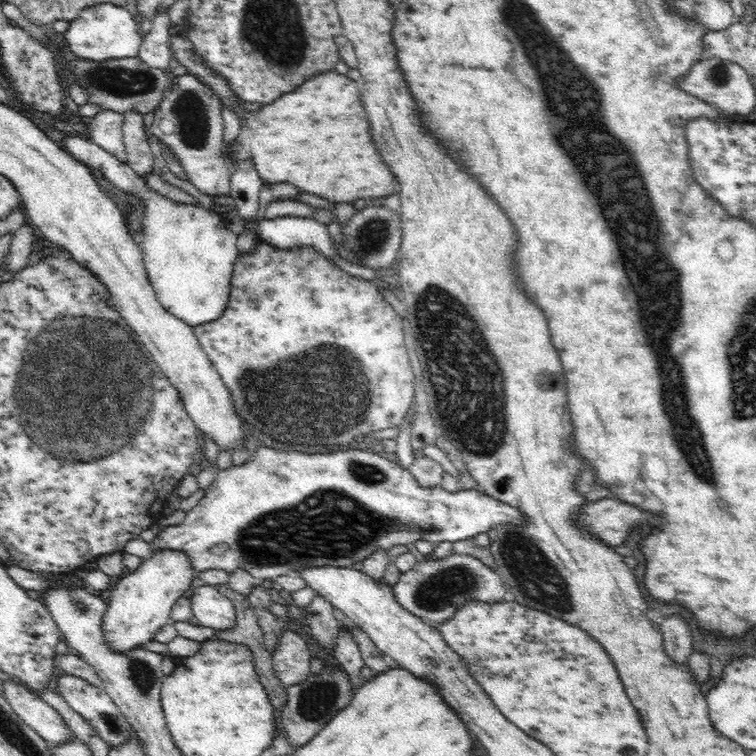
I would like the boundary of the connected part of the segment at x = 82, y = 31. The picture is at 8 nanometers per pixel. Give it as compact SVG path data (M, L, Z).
M95 3L84 7L79 16L69 23L68 31L63 34L67 46L78 57L91 58L96 62L136 58L144 40L132 11L115 3Z

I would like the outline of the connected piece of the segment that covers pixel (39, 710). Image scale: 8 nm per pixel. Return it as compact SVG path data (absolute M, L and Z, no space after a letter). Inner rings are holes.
M12 680L1 681L3 681L6 702L20 719L34 729L34 732L37 732L50 744L60 744L60 742L70 740L72 730L56 709L50 707L48 703L25 686Z

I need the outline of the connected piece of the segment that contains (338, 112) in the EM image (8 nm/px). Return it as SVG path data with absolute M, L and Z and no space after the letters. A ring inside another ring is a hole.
M335 71L316 74L306 78L294 90L280 94L280 98L270 102L270 106L264 104L260 110L244 116L242 134L234 146L236 160L252 162L263 184L292 184L301 191L316 194L334 203L392 196L396 190L396 179L378 154L365 113L356 81Z

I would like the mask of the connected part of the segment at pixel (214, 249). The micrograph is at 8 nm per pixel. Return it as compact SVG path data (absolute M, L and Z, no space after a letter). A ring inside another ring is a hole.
M74 134L63 138L63 146L77 161L106 178L109 186L140 198L139 248L148 280L161 305L191 327L220 318L229 300L234 262L241 253L236 246L239 234L228 229L228 223L218 214L200 204L177 203L160 195L147 185L145 178L94 141Z

